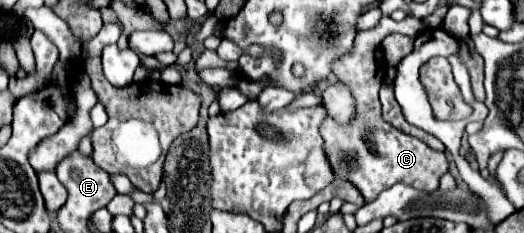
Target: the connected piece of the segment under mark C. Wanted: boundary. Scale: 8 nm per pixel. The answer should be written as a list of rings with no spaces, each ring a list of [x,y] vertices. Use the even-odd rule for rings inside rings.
[[[382,17],[378,27],[358,31],[354,51],[346,55],[346,59],[338,59],[338,63],[334,63],[334,75],[340,83],[344,83],[350,89],[354,97],[356,115],[354,121],[346,125],[334,123],[334,119],[326,115],[326,119],[320,125],[324,153],[330,167],[334,169],[334,175],[350,181],[366,201],[374,201],[384,189],[396,183],[406,183],[422,191],[436,191],[440,177],[448,171],[448,159],[442,151],[430,149],[424,141],[398,131],[382,119],[382,105],[378,99],[378,89],[386,77],[384,71],[388,67],[380,47],[382,39],[390,33],[404,33],[408,37],[416,37],[424,29],[426,25],[416,17],[406,17],[400,23],[396,23],[390,17]]]

